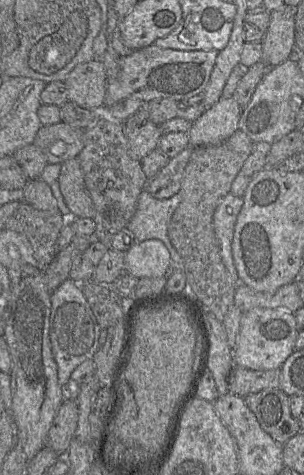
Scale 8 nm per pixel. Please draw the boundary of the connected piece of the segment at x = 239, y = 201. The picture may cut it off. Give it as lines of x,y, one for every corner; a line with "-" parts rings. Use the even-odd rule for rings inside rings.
229,192
224,196
216,212
216,230
226,254
233,255
233,233
237,217
244,203
243,194

